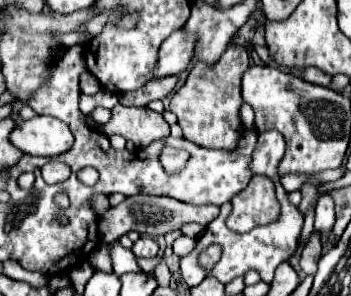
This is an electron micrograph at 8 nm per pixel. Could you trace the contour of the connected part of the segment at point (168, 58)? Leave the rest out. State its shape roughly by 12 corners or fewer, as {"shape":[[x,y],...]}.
{"shape":[[175,30],[159,50],[155,78],[179,76],[193,42]]}

